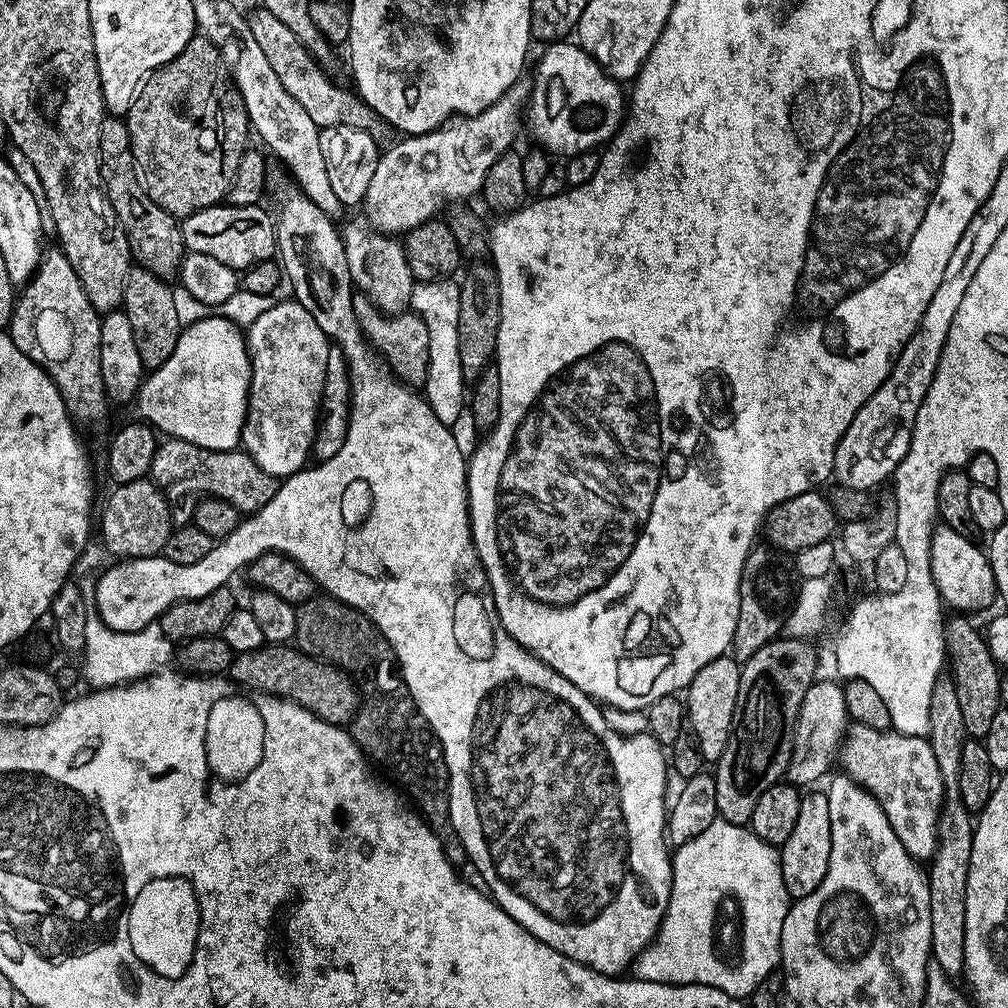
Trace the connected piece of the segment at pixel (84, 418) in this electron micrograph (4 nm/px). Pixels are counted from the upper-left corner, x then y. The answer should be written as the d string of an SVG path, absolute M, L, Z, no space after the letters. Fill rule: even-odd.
M59 247L45 251L36 273L15 301L10 321L10 335L14 346L22 350L45 372L62 394L64 405L73 421L81 425L100 420L110 408L104 395L102 366L100 365L101 313L86 298L86 290L70 262Z

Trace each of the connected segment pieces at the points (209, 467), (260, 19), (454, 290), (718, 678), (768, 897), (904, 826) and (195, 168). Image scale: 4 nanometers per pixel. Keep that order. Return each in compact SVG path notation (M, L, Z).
M171 438L161 439L157 443L150 479L167 498L168 507L172 510L172 522L176 526L191 521L197 501L188 500L188 496L225 500L240 513L251 514L266 506L266 502L274 498L278 487L277 477L266 474L257 466L254 458L250 458L243 450L211 452L190 442Z
M256 6L256 9L246 14L246 18L247 28L257 39L258 46L265 53L265 57L269 59L274 74L278 74L279 81L298 100L306 113L310 114L310 118L314 120L319 129L354 126L366 130L371 136L383 137L382 134L386 131L384 121L364 103L357 93L355 96L354 93L339 88L324 73L327 71L317 64L310 53L300 45L298 38L294 38L294 34L290 34L289 28L282 26L282 22L278 22L278 18L274 17L274 14L262 6Z
M451 279L430 280L417 283L412 292L411 311L426 322L430 334L428 347L428 373L422 385L422 395L430 410L438 414L438 422L456 426L460 415L466 412L466 381L462 374L462 362L458 358L458 298L460 285Z
M725 654L706 662L686 689L686 724L696 736L701 761L715 762L722 758L734 722L734 706L738 702L738 682L741 665L731 655Z
M716 819L712 825L706 827L692 841L677 847L671 853L672 858L672 889L664 916L660 919L660 929L656 932L656 939L648 947L644 948L634 961L635 979L649 980L650 982L662 982L663 984L701 984L702 986L714 986L726 994L737 998L751 997L752 992L770 973L777 971L780 964L780 939L782 938L782 922L786 922L786 914L790 907L790 897L786 890L786 882L782 882L782 866L780 865L780 853L775 847L762 838L758 838L747 827L739 824L731 824L725 820Z
M853 723L843 737L838 764L844 767L841 769L850 779L862 785L880 803L894 834L898 834L898 842L906 846L912 857L918 862L931 861L936 855L940 810L946 803L944 779L934 758L932 741Z
M202 34L193 35L189 39L187 46L169 64L163 64L160 68L156 69L140 85L140 90L136 93L126 119L128 121L128 129L130 130L130 146L134 154L136 173L140 179L140 185L143 186L145 192L148 193L148 197L153 202L158 206L162 206L162 210L166 210L174 217L183 218L203 208L212 208L227 197L228 191L231 190L232 183L234 183L238 174L238 162L242 162L242 154L249 147L248 132L250 136L250 125L248 123L248 111L244 105L242 94L237 90L236 84L232 80L229 66L222 58L220 51L214 46L214 42L210 42Z

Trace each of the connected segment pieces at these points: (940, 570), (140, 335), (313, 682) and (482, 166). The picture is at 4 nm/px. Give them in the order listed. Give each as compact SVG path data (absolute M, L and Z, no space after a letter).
M943 526L937 527L932 534L930 562L932 577L940 592L941 601L949 609L960 614L973 614L988 608L997 599L996 579L992 567L988 565L988 554L979 543L966 539L962 534Z
M139 266L128 273L128 281L124 287L122 310L126 318L130 318L130 330L134 330L134 346L138 346L138 358L142 358L145 370L162 366L170 354L174 354L174 346L178 346L178 338L182 325L174 306L174 294L161 277L146 271Z
M265 646L258 650L233 655L230 669L233 684L249 693L265 692L280 696L310 710L319 720L347 725L360 710L362 692L352 685L353 677L335 664L307 656L295 646Z
M521 78L498 98L486 110L473 116L457 116L435 128L433 132L423 132L420 136L405 135L400 138L393 148L385 147L380 153L380 161L374 170L374 178L370 178L370 186L364 195L362 211L368 215L371 227L381 234L399 237L407 234L427 220L433 219L436 212L443 206L444 200L464 200L483 189L486 174L490 174L490 166L502 158L504 152L513 147L512 144L522 132L522 117L528 107L528 100L532 97L531 79Z

